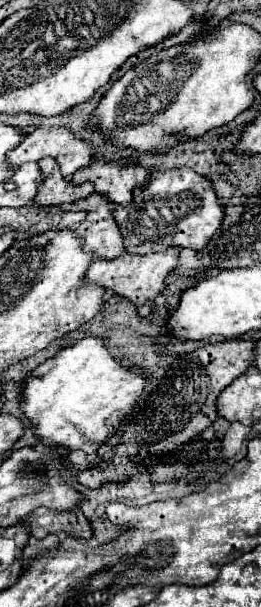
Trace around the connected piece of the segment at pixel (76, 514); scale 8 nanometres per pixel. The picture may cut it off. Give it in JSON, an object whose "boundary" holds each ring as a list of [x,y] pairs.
{"boundary":[[[37,508],[35,514],[25,520],[25,524],[31,528],[31,534],[35,538],[45,538],[47,534],[59,534],[59,536],[75,536],[89,540],[93,536],[91,522],[83,516],[79,508],[67,512]]]}

